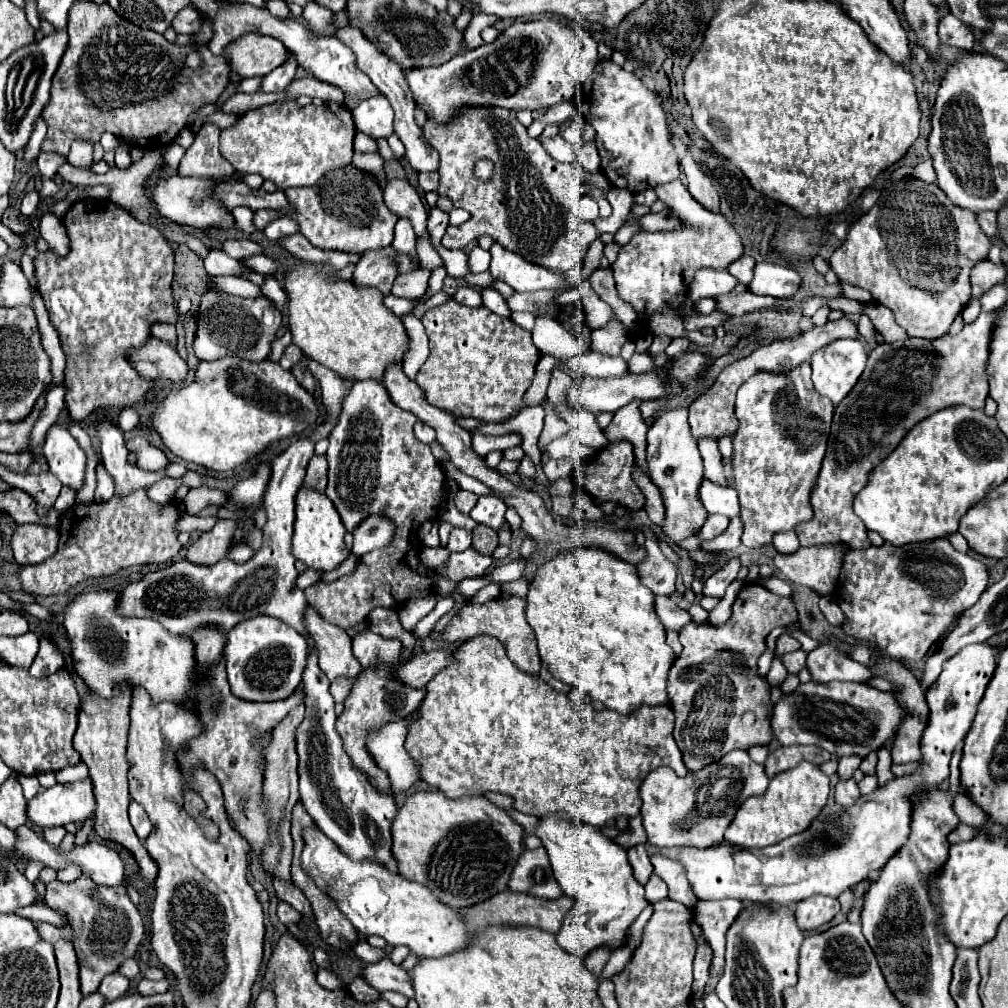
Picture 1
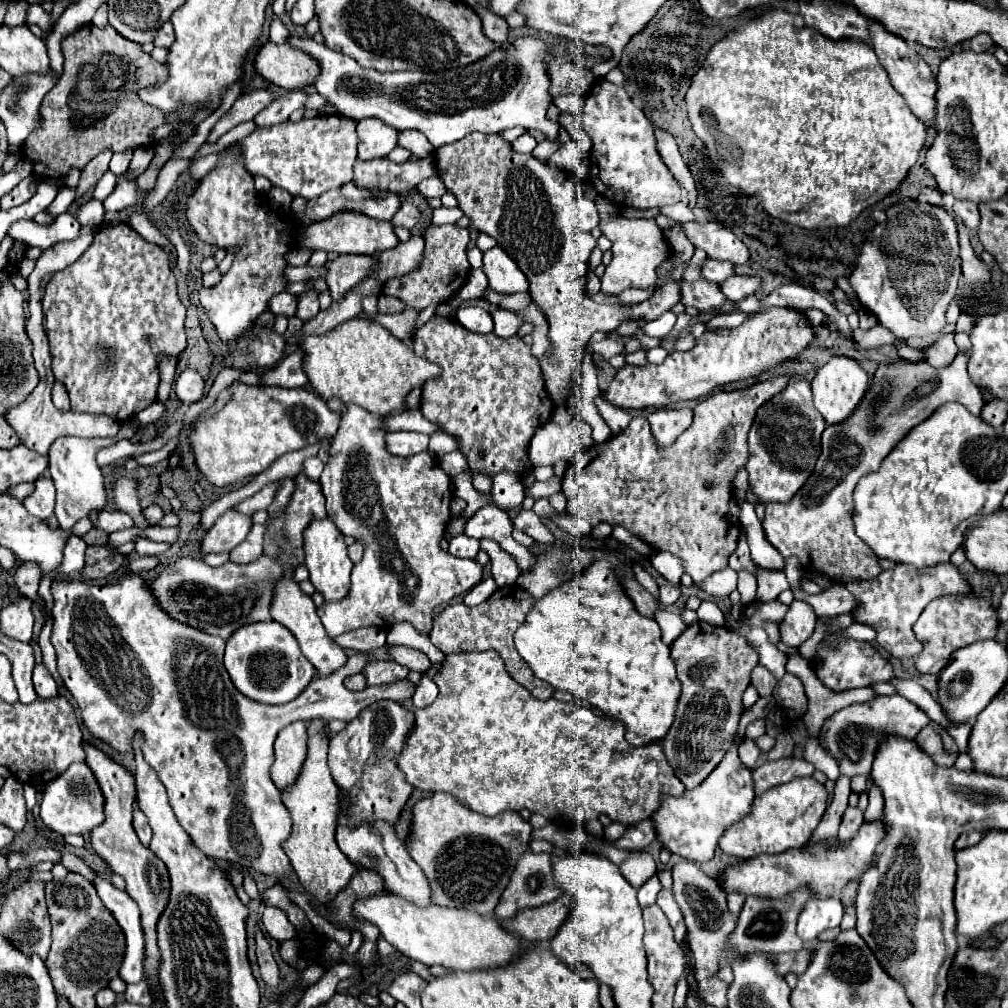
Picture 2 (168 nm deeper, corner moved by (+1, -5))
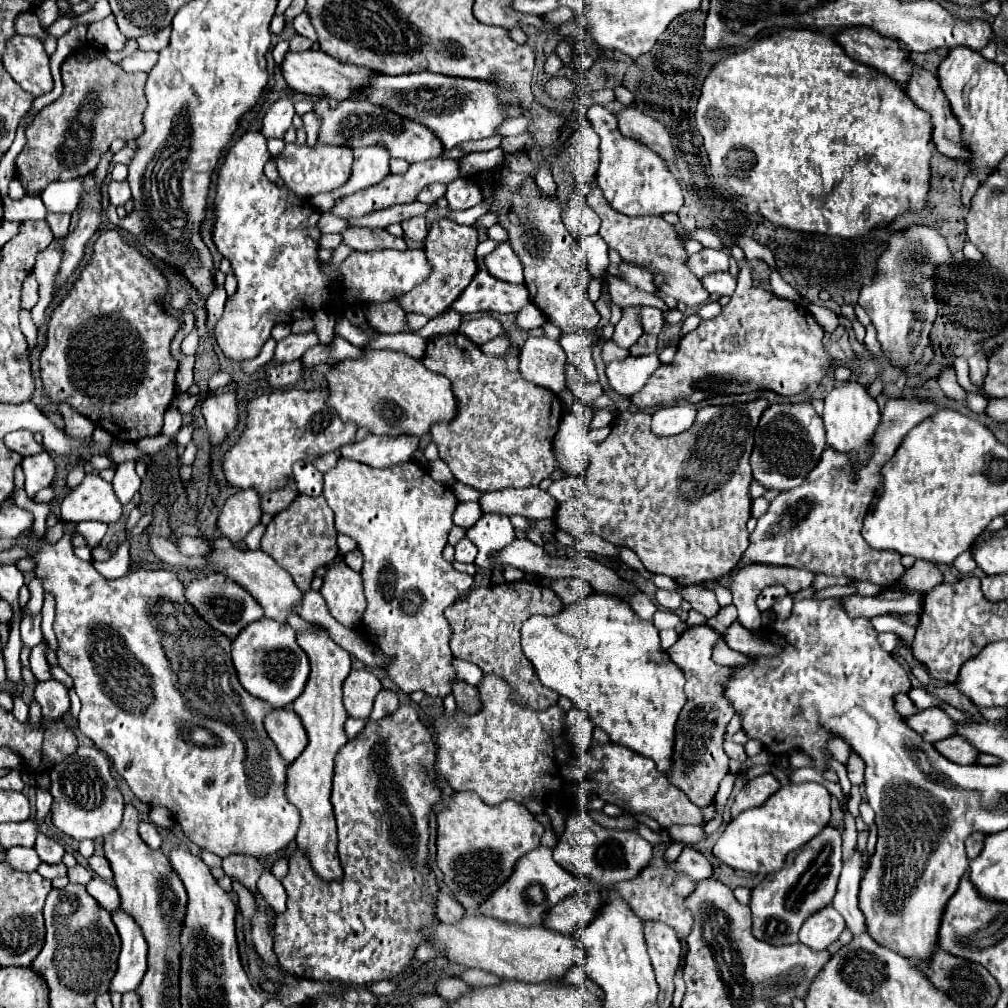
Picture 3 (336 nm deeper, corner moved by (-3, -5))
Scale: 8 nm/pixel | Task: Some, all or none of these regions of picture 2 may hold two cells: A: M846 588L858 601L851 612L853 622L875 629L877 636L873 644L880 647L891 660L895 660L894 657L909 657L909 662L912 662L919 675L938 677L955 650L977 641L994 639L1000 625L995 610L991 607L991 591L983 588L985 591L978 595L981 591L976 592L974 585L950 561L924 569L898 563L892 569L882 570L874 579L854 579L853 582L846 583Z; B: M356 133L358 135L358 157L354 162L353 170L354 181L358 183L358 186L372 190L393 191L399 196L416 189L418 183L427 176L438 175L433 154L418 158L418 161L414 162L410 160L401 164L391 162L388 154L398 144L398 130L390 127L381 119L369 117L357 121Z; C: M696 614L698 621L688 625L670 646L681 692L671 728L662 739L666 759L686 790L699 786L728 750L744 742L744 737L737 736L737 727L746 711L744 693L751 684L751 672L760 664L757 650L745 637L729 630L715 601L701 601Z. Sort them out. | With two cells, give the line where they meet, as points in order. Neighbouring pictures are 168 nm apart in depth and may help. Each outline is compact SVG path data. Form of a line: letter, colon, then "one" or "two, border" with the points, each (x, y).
A: two, border (975, 592), (934, 598), (924, 607), (912, 626), (914, 635), (923, 644), (912, 662)
B: two, border (387, 156), (368, 159), (358, 157)
C: two, border (698, 620), (714, 625), (726, 625)

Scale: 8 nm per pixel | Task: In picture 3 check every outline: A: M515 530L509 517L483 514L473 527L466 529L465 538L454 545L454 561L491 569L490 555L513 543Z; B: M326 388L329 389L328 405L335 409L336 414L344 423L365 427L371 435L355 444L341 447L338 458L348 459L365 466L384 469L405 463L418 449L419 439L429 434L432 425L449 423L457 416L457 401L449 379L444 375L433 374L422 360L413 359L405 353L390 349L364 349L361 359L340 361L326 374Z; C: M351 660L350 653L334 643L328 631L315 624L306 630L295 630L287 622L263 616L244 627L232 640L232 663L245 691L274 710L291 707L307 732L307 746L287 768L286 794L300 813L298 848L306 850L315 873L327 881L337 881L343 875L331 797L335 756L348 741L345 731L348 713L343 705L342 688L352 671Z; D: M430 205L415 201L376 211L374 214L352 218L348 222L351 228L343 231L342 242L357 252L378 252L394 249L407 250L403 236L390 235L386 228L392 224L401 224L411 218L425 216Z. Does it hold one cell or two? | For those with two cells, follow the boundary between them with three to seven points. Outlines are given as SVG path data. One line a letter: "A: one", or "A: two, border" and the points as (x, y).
A: two, border (465, 538), (477, 549), (473, 559), (474, 562)
B: two, border (371, 434), (411, 435), (418, 440)
C: two, border (296, 630), (296, 642), (308, 659), (309, 674), (303, 689), (291, 706)
D: two, border (352, 226), (369, 227), (385, 228)

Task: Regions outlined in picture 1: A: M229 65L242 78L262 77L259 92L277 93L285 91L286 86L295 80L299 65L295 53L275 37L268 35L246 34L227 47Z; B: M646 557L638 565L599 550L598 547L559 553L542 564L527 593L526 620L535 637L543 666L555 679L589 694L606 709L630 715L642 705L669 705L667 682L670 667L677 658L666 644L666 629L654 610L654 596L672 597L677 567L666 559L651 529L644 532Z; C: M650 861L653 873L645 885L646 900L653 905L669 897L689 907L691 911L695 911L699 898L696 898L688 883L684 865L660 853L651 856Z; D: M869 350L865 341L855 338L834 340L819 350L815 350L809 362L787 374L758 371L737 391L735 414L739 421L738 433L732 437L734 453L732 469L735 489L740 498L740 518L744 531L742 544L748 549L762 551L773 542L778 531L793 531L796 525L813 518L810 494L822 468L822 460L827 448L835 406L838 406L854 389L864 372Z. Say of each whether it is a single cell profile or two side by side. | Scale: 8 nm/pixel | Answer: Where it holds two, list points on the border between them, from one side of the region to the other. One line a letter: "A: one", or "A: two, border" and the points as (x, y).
A: two, border (291, 53), (282, 65), (272, 69), (262, 77)
B: two, border (636, 565), (635, 568), (640, 581), (655, 594)
C: two, border (653, 873), (667, 885), (669, 896)
D: two, border (809, 362), (810, 378), (813, 387), (822, 396), (827, 397), (834, 406)

